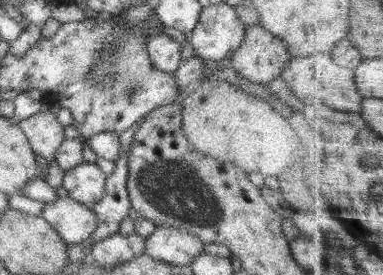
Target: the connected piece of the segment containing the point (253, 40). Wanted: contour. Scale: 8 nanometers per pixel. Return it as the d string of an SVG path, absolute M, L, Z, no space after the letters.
M259 24L246 26L242 45L234 51L230 65L246 81L268 84L280 77L291 59L285 43Z

